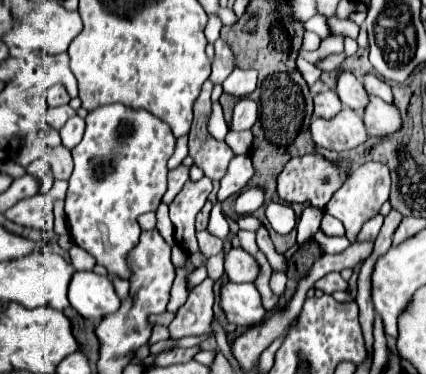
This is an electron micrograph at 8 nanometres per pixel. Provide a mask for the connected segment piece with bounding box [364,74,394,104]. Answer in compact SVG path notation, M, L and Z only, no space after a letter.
M368 74L368 76L364 78L364 86L366 86L366 92L368 92L370 96L378 96L378 98L382 98L382 100L388 102L388 104L394 102L392 88L390 88L390 84L386 84L384 80L380 80L380 78Z

